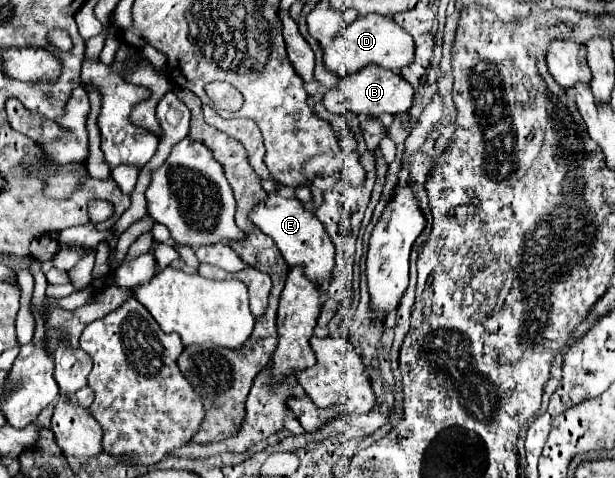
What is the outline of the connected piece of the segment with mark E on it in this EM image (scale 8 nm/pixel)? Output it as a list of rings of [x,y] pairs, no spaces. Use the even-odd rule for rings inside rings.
[[[277,192],[269,194],[267,200],[263,200],[259,206],[255,206],[255,210],[251,210],[249,218],[263,234],[273,238],[273,242],[277,244],[277,248],[289,268],[301,266],[307,280],[311,280],[319,286],[325,286],[333,280],[335,244],[331,242],[327,230],[317,220],[317,216],[311,210],[307,210],[299,200],[283,198]]]

